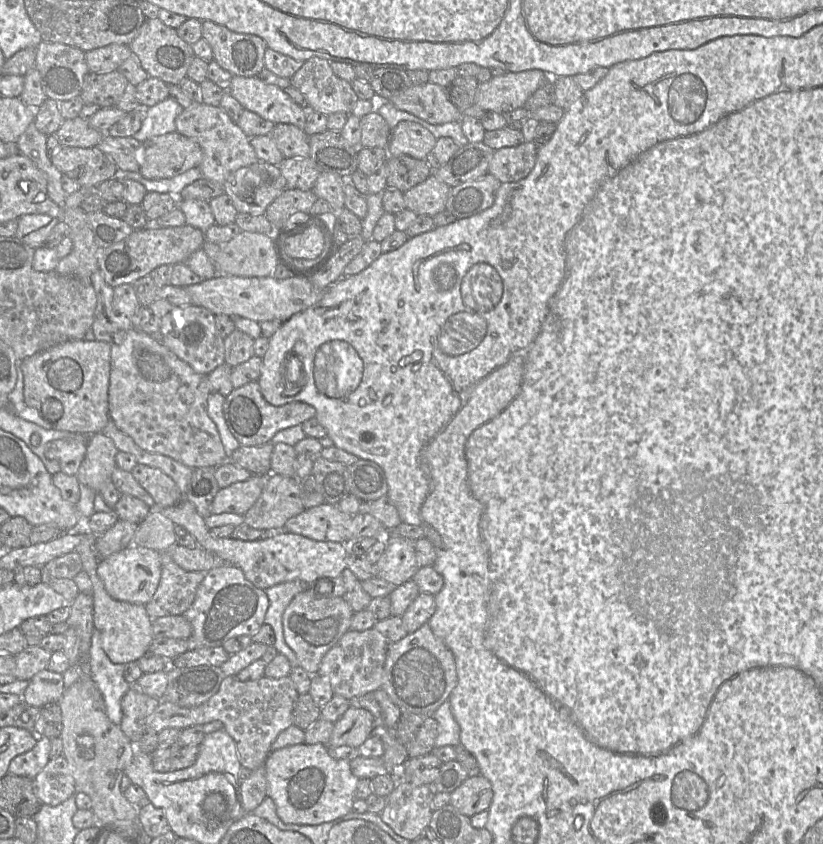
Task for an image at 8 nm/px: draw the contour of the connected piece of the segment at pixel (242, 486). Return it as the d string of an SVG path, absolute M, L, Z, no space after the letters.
M252 475L248 480L220 488L213 499L211 513L233 513L244 516L261 495L266 477Z

